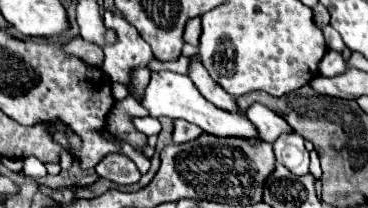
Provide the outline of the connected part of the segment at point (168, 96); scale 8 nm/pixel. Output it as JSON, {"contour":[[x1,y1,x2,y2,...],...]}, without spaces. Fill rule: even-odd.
{"contour":[[151,72,151,80,145,86,143,94,135,94,131,86,127,86,129,96,137,98,139,104,149,112,149,116,159,118,159,116,167,116,167,118,183,118,195,126,199,126,201,130,215,134,215,136,243,136,243,138,257,138,257,130,255,126,239,114,233,112,221,112,221,108,213,108,213,104,209,104,209,100,205,100,205,96,201,96,201,92,197,92,195,84,189,80,189,76,183,74,175,74,175,72]]}

